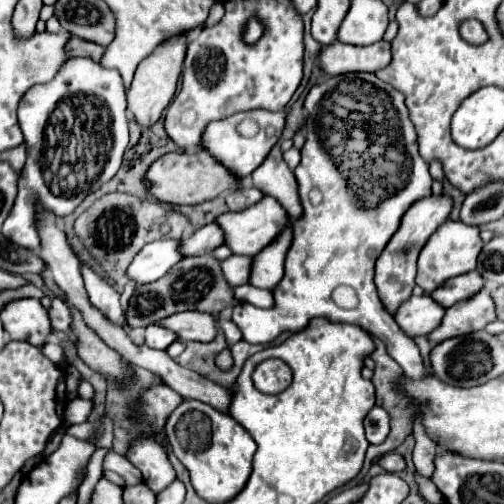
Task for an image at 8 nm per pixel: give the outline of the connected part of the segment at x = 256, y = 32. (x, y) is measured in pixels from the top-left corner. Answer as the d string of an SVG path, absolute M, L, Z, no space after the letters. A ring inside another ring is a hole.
M250 17L248 23L246 23L246 27L244 27L242 39L246 41L246 45L254 45L262 35L264 35L264 23L262 23L262 21L258 23L258 19Z

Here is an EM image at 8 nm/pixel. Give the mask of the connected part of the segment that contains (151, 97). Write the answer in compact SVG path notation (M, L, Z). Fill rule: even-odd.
M174 35L170 39L166 39L164 43L160 43L152 55L148 55L136 69L134 81L128 95L128 111L136 117L138 125L142 127L150 127L154 125L162 111L166 109L166 105L172 101L174 93L176 93L176 83L182 71L182 63L184 63L184 55L186 55L186 37L184 35Z

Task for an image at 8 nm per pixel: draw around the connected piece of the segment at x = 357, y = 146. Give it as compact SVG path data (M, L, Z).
M348 73L314 85L306 95L304 107L308 111L306 151L302 149L302 161L294 171L298 193L304 203L304 215L292 223L292 243L284 261L284 277L272 291L276 303L272 309L238 303L232 311L232 321L242 331L244 341L252 345L268 345L284 331L302 331L316 317L330 319L332 323L358 325L382 339L388 347L388 355L404 369L404 373L418 379L426 375L418 345L398 327L394 317L384 311L374 287L374 261L396 233L402 215L412 203L432 195L432 177L418 153L416 131L412 129L414 125L408 117L404 95L380 81L374 73Z

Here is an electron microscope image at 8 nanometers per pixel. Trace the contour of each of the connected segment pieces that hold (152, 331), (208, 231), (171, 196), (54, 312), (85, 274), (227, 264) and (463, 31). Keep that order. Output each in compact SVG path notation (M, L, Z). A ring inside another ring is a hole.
M154 325L154 327L146 327L146 345L152 349L166 349L170 343L174 343L178 339L178 335L174 335L174 331L162 327L162 325Z
M210 223L198 229L192 237L182 239L182 255L206 255L218 249L220 245L224 245L224 231L216 223Z
M200 149L198 153L166 153L162 159L158 159L146 179L150 179L150 193L164 201L164 203L172 203L172 205L198 205L204 201L210 201L214 197L218 197L222 191L228 189L240 189L242 181L232 175L222 163L218 163L208 151Z
M58 297L52 299L50 317L52 317L52 327L54 327L56 331L70 331L72 313L70 313L68 305L66 305L62 299L58 299Z
M80 265L80 273L84 279L84 287L88 291L90 301L94 307L98 307L108 319L114 319L116 323L122 321L122 307L120 307L120 293L108 283L108 279L100 277L94 269L88 265Z
M232 255L226 261L222 261L222 271L226 281L232 287L244 285L250 281L250 267L252 267L254 257L246 257L246 255Z
M476 19L465 20L460 24L459 32L468 43L472 45L478 45L478 43L484 43L486 41L486 31L484 26Z

